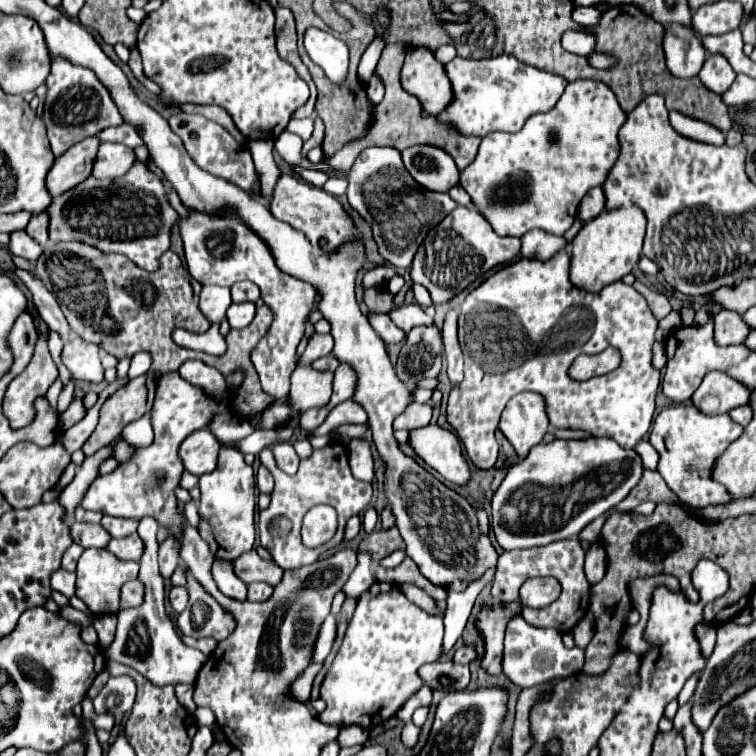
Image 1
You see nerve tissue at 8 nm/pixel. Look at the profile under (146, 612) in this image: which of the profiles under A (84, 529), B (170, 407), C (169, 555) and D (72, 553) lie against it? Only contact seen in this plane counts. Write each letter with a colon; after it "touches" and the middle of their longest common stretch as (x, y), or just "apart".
A: apart
B: touches (151, 517)
C: touches (158, 563)
D: apart

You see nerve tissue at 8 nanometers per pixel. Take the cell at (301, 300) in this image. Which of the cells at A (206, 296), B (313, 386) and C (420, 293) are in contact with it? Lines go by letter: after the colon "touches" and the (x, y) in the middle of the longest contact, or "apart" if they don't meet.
A: touches (217, 284)
B: touches (290, 381)
C: apart

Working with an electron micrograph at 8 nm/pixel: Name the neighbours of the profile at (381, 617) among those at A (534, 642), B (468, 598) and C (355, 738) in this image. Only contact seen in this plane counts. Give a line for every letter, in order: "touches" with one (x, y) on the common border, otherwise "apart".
A: apart
B: touches (443, 635)
C: touches (357, 726)

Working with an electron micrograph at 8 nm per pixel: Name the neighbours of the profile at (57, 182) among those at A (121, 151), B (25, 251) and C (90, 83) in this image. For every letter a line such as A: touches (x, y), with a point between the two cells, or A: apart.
A: touches (95, 157)
B: apart
C: touches (74, 144)

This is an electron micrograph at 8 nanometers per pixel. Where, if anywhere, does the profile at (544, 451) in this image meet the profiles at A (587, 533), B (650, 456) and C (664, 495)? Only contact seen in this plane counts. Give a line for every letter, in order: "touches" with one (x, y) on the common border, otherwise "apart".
A: touches (589, 523)
B: touches (639, 456)
C: touches (634, 486)

